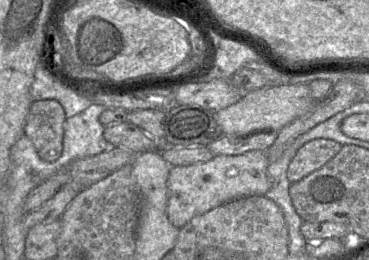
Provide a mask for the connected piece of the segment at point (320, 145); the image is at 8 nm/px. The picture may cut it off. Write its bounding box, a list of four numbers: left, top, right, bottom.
[287,138,342,183]

